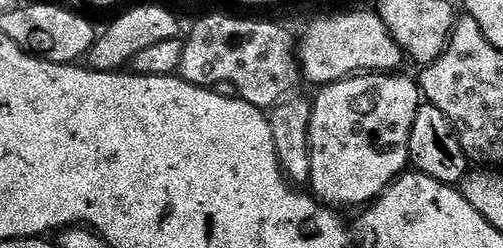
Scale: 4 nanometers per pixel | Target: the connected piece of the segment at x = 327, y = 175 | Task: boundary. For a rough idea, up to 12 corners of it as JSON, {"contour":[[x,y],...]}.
{"contour":[[363,72],[312,97],[312,195],[345,210],[410,167],[423,97]]}

